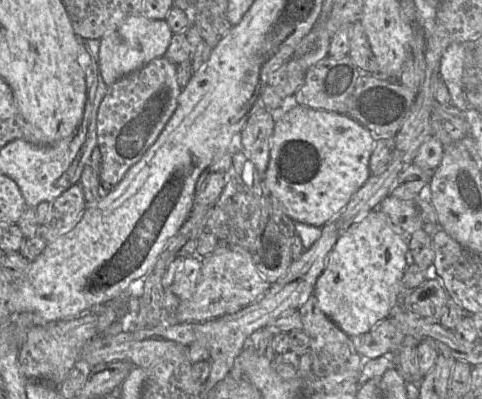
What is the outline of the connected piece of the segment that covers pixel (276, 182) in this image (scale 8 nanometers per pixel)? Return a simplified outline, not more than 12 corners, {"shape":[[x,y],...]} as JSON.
{"shape":[[297,105],[275,124],[264,188],[323,227],[371,176],[377,138]]}

